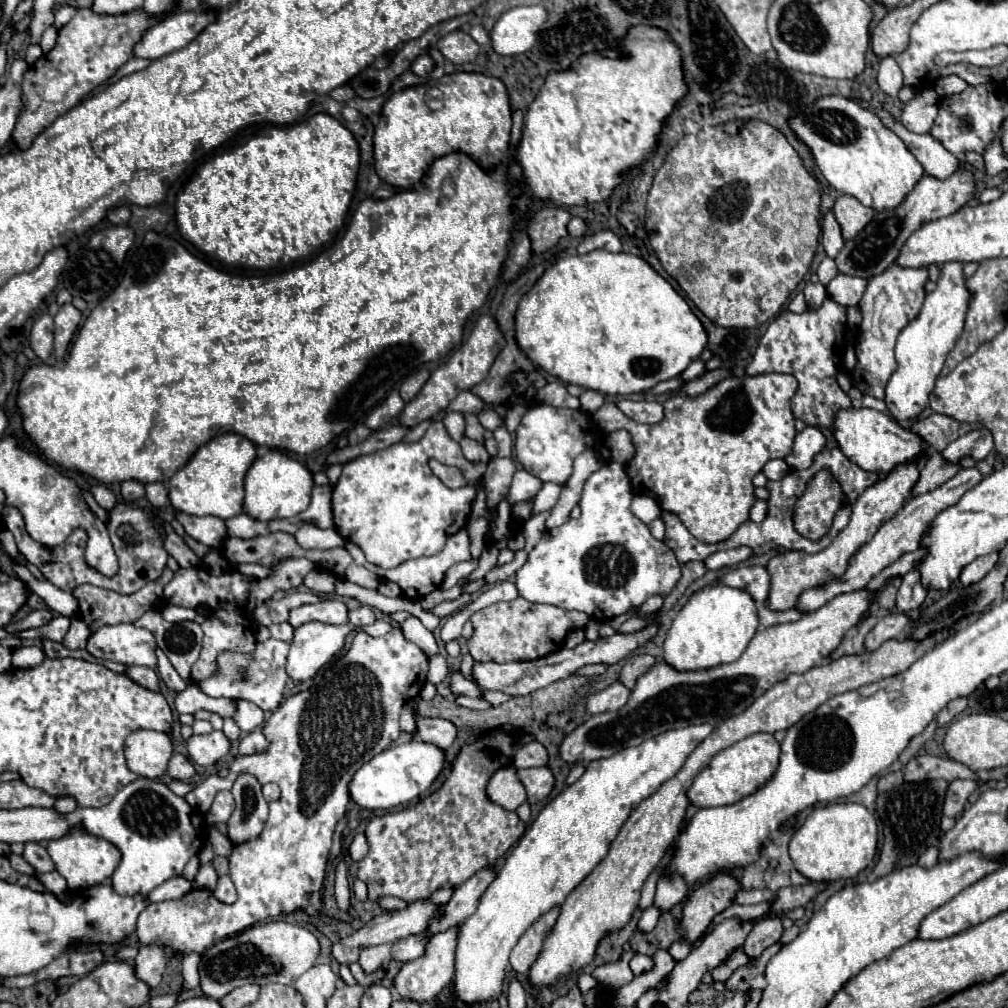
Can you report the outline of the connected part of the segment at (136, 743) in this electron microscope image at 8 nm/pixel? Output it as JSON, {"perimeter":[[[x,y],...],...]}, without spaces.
{"perimeter":[[[135,730],[125,738],[125,758],[127,758],[127,768],[135,772],[137,776],[155,780],[167,772],[167,762],[173,754],[171,738],[165,732],[155,732],[155,730]]]}

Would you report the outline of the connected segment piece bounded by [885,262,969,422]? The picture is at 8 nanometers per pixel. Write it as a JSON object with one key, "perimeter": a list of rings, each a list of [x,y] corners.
{"perimeter":[[[961,262],[943,264],[941,278],[937,280],[937,290],[925,296],[919,316],[913,322],[909,322],[897,338],[895,346],[897,370],[893,372],[885,388],[885,404],[897,422],[917,418],[927,406],[929,394],[933,392],[935,380],[945,364],[945,358],[963,332],[967,304],[969,304],[969,290],[963,278],[963,264]]]}

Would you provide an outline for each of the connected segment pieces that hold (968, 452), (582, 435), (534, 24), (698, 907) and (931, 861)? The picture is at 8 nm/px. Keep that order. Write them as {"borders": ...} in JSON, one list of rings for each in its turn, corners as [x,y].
{"borders":[[[[981,428],[981,430],[973,430],[961,438],[957,438],[955,442],[951,442],[943,452],[941,456],[947,460],[947,462],[953,462],[953,464],[959,464],[961,458],[965,456],[971,456],[975,460],[985,460],[985,456],[993,450],[993,436],[989,430]]],[[[547,404],[531,406],[525,412],[515,438],[515,454],[517,460],[523,464],[523,468],[529,474],[537,476],[539,480],[555,484],[565,484],[573,472],[573,460],[583,450],[589,450],[593,446],[595,446],[595,436],[581,426],[573,410],[555,408]]],[[[517,6],[507,10],[491,32],[491,44],[497,54],[513,56],[533,48],[537,34],[547,22],[547,10],[543,6]]],[[[719,872],[705,884],[693,890],[683,906],[681,938],[685,944],[693,944],[703,938],[711,920],[735,902],[741,890],[739,880],[729,872]]],[[[935,844],[935,846],[929,846],[929,848],[919,856],[919,866],[931,868],[931,866],[937,864],[937,860],[939,860],[939,846]]]]}

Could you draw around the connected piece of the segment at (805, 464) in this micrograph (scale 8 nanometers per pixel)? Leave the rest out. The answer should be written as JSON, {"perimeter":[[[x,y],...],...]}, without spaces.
{"perimeter":[[[807,426],[803,432],[799,432],[795,436],[795,444],[793,444],[793,452],[785,458],[785,462],[793,468],[793,470],[805,470],[811,466],[813,456],[817,452],[821,452],[825,446],[825,436],[813,428]]]}

